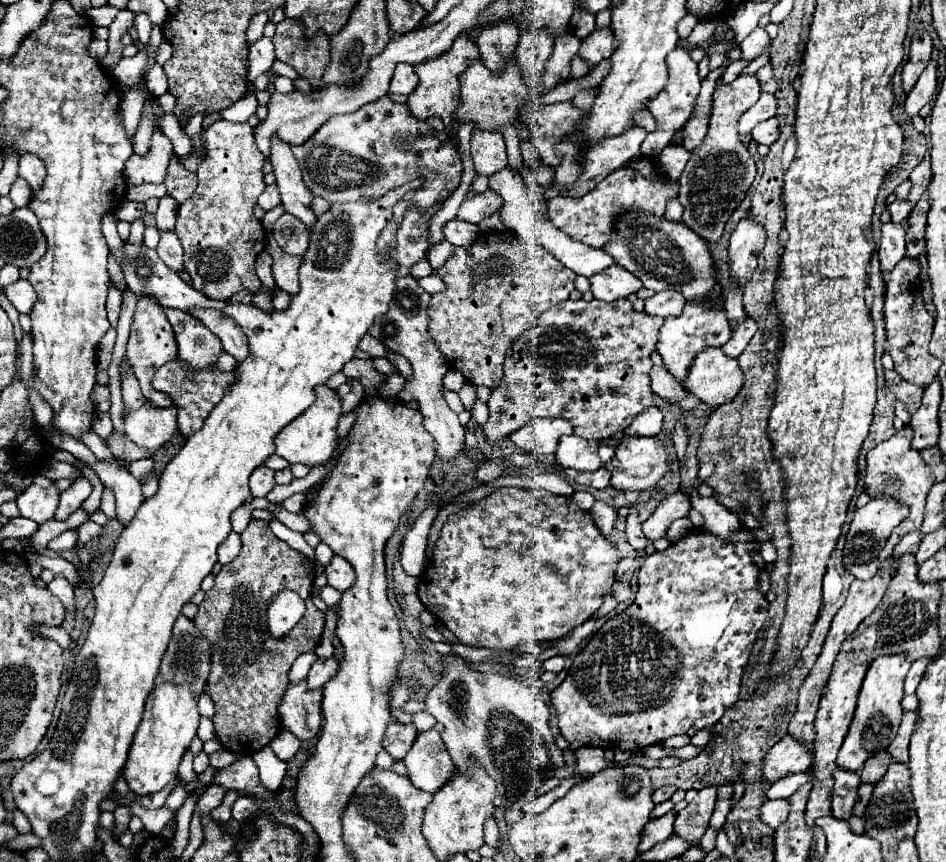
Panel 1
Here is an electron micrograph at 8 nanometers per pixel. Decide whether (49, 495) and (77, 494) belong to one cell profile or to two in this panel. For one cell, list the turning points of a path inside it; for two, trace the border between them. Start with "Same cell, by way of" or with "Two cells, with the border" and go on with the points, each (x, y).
Two cells, with the border (54, 519), (54, 515), (57, 511), (62, 491)

